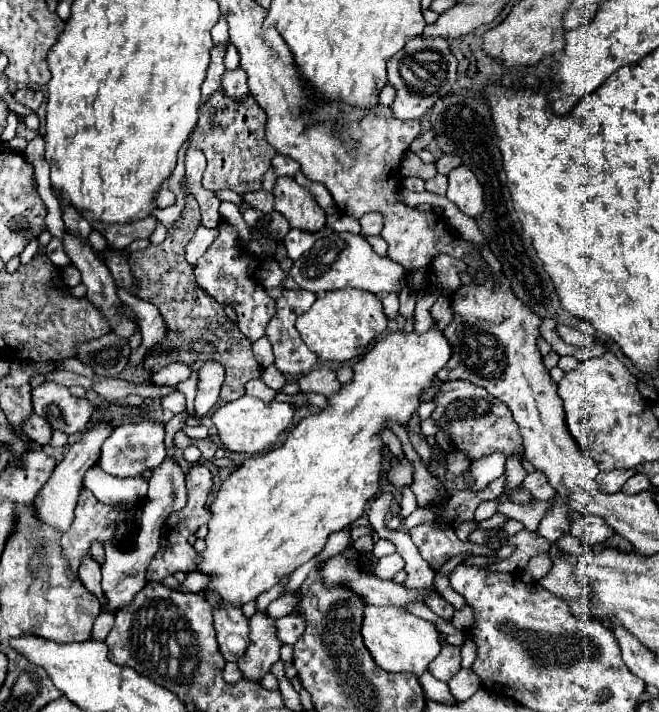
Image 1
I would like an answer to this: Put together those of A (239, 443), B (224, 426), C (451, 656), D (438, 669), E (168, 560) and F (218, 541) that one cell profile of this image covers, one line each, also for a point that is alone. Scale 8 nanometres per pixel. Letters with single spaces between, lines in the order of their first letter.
A B
C D
E
F

